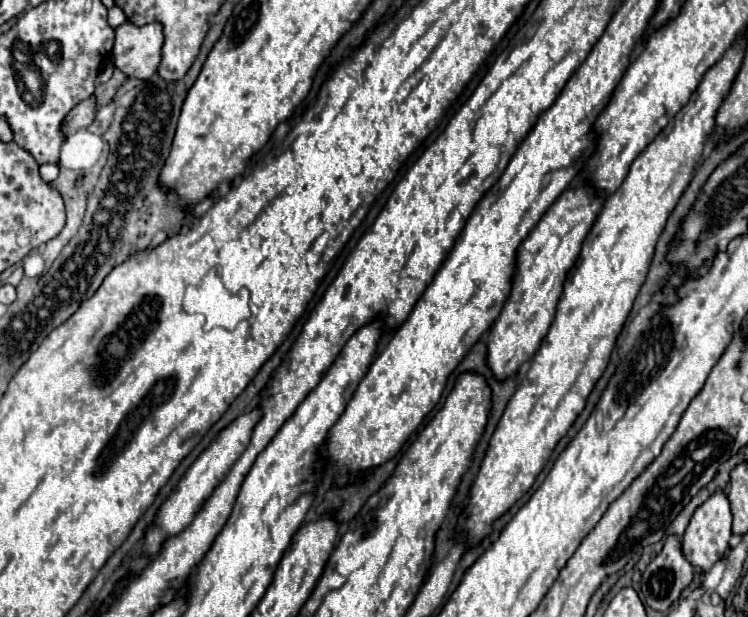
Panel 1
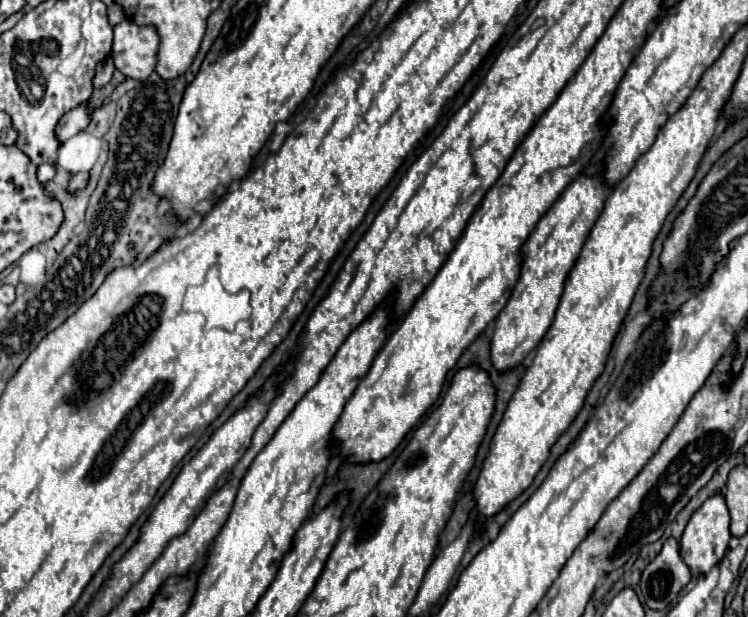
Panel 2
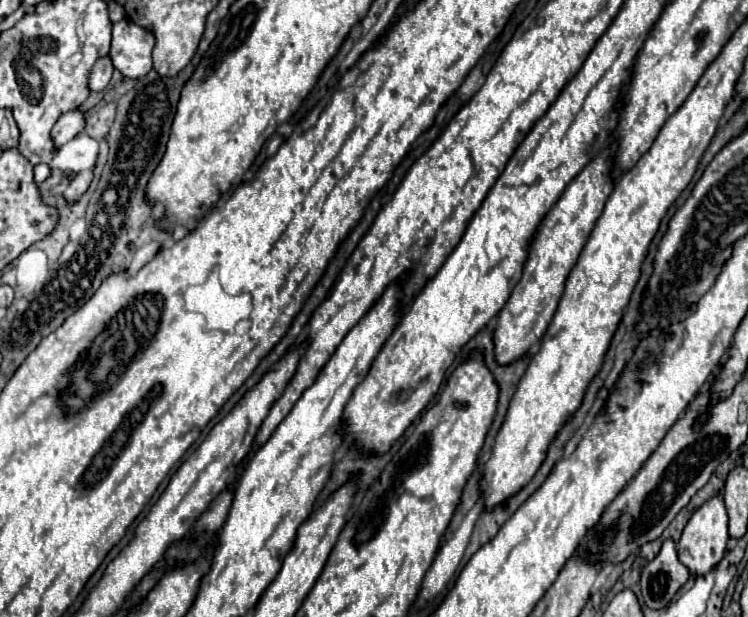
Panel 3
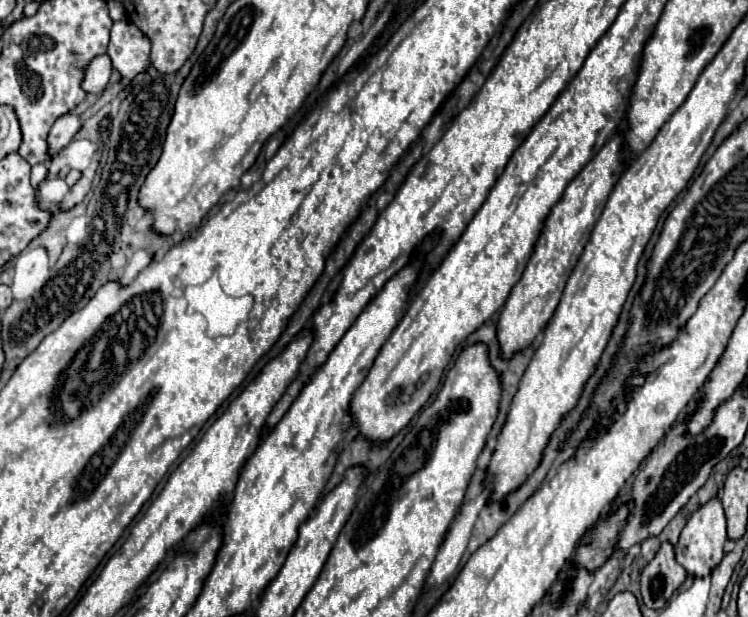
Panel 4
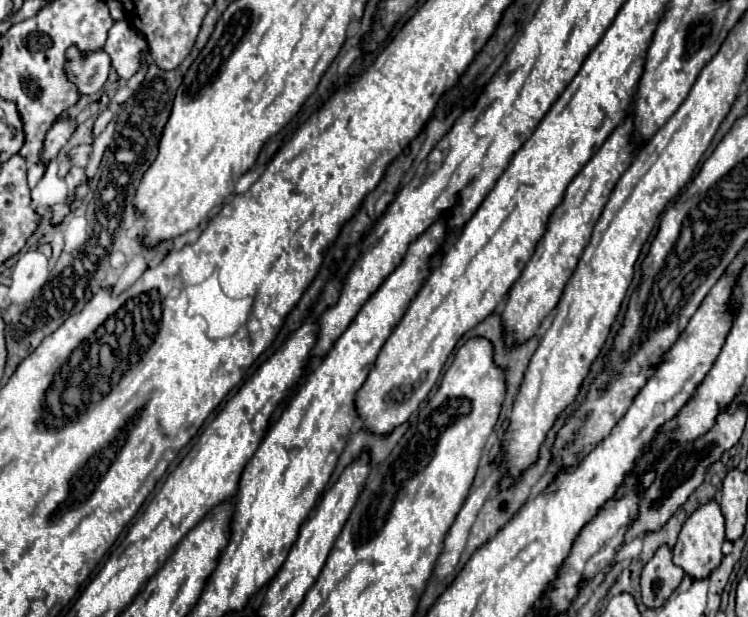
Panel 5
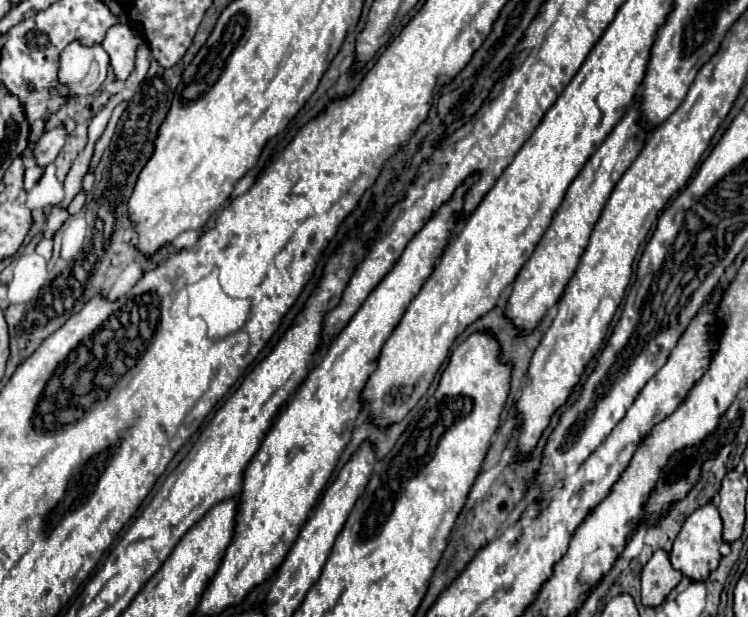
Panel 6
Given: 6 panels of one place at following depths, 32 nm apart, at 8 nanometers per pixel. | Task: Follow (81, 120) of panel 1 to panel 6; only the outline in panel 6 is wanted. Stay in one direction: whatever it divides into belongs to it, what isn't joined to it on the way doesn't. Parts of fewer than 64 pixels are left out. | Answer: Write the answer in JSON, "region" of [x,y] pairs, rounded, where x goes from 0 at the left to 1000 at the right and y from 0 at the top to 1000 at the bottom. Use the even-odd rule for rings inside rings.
{"region":[[[80,201],[80,204],[75,204],[72,211],[61,214],[61,217],[53,224],[53,230],[51,230],[48,243],[45,243],[45,259],[48,259],[48,266],[59,272],[59,269],[64,269],[67,263],[72,263],[75,253],[78,253],[78,246],[80,246],[83,237],[88,233],[91,217],[94,217],[94,211],[91,211],[91,204],[86,204],[86,201]]]}

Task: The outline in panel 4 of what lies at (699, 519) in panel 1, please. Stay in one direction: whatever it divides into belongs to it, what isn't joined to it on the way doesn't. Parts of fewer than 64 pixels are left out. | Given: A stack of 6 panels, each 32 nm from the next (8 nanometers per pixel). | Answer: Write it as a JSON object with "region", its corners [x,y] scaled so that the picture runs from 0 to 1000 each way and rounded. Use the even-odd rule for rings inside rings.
{"region":[[[952,807],[920,840],[920,846],[909,865],[909,875],[906,875],[906,888],[901,888],[904,908],[906,908],[906,914],[912,914],[917,921],[920,930],[947,934],[963,914],[963,908],[968,901],[968,878],[971,875],[973,875],[973,865],[971,865],[968,820],[965,820],[963,807]]]}

